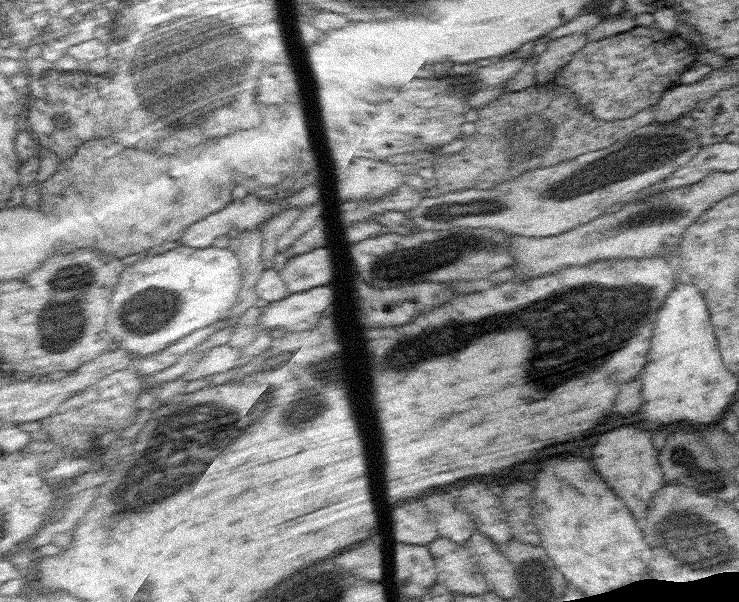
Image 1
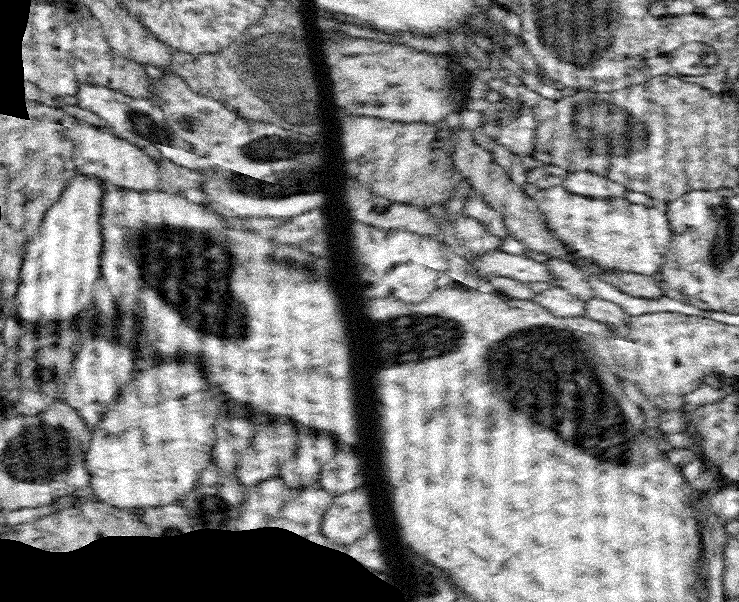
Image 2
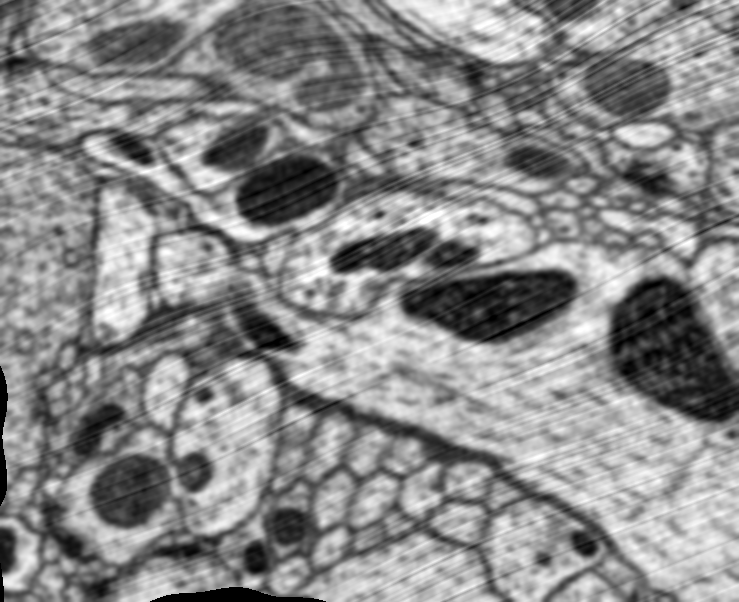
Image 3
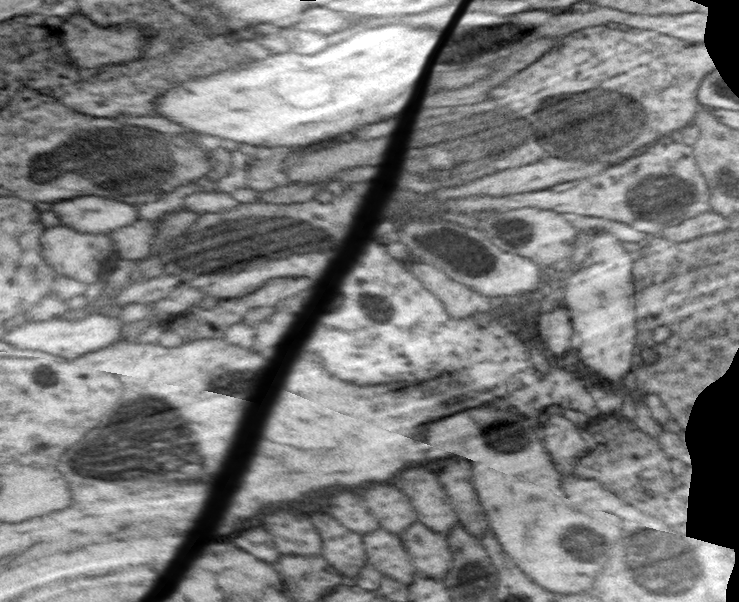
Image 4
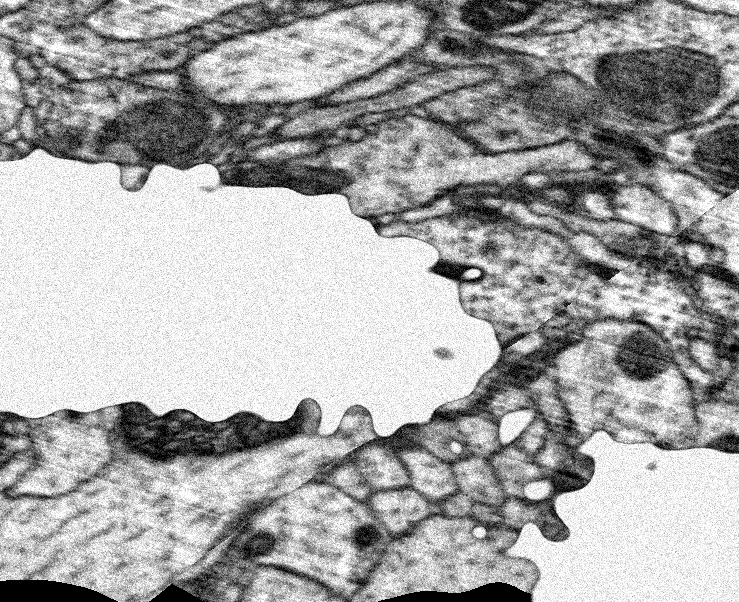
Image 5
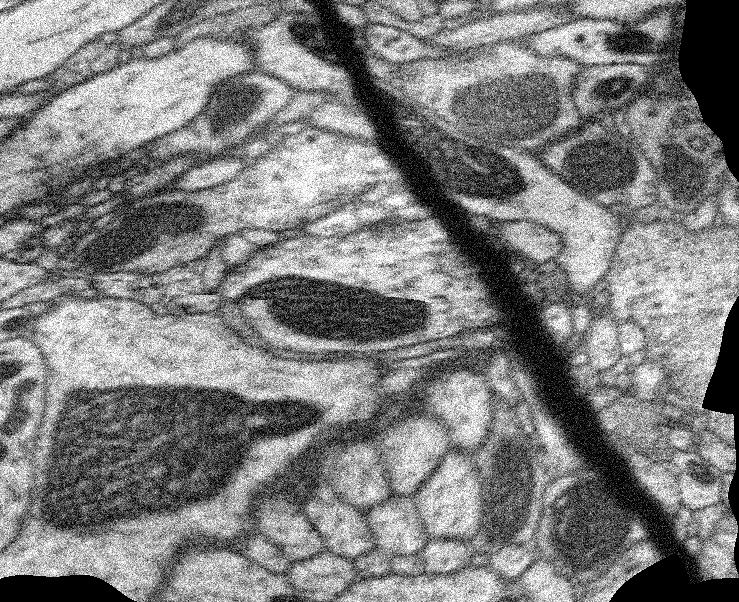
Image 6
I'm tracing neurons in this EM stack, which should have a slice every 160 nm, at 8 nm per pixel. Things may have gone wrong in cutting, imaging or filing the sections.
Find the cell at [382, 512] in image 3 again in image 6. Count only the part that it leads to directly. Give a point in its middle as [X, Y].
[396, 528]

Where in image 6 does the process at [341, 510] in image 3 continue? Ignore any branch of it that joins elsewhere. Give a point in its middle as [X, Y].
[449, 500]

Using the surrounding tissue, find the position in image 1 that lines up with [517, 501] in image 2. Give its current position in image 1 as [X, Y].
[190, 537]

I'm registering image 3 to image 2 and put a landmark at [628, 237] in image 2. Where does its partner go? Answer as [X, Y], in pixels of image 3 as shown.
[667, 168]

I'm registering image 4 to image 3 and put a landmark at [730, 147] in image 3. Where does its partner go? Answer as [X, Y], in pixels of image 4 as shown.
[35, 225]

